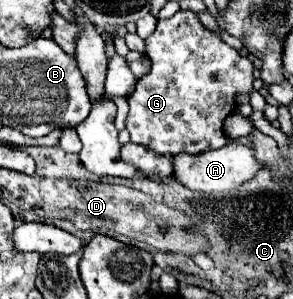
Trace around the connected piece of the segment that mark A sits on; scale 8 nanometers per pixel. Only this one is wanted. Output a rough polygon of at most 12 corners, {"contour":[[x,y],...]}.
{"contour":[[228,142],[174,156],[174,176],[196,192],[232,192],[262,166]]}

